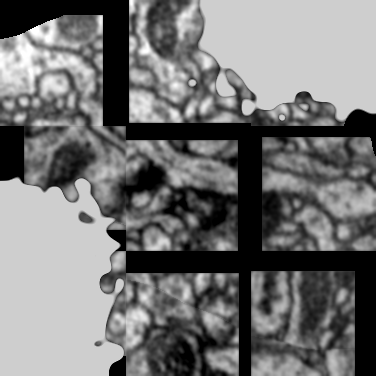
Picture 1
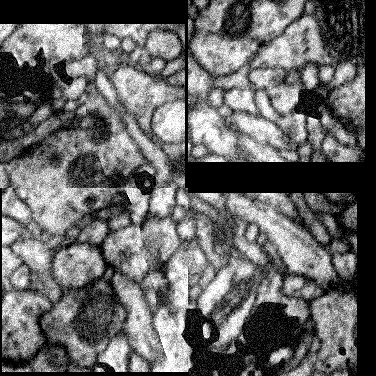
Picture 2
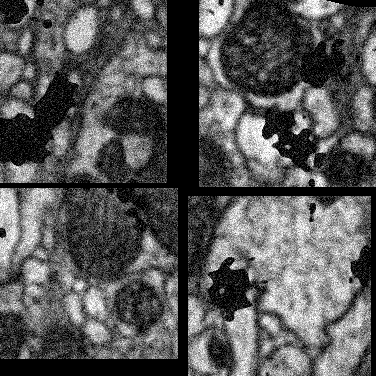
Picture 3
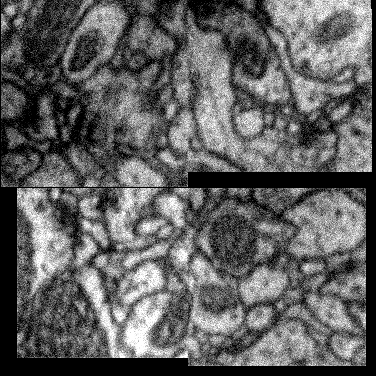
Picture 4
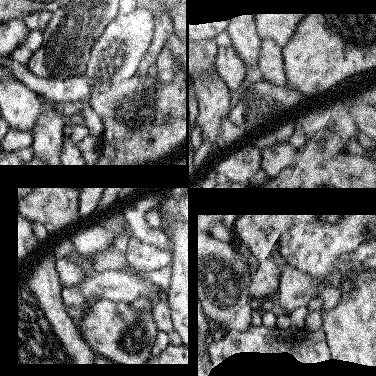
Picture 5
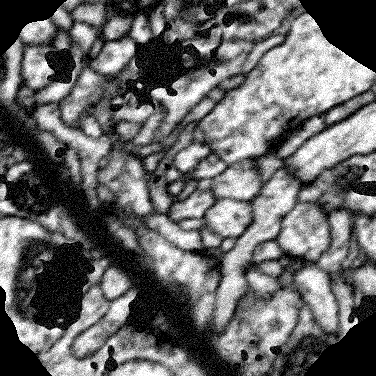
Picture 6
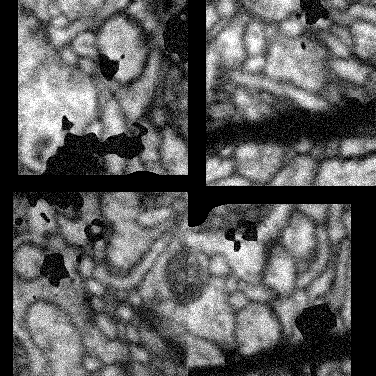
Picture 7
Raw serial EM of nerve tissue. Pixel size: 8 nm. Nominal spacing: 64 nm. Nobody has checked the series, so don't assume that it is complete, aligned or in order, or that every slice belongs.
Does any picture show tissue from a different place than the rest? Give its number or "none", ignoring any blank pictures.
3

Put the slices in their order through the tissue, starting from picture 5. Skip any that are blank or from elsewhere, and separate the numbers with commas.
5, 4, 1, 2, 7, 6

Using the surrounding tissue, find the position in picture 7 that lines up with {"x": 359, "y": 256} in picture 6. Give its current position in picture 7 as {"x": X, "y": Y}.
{"x": 163, "y": 108}

